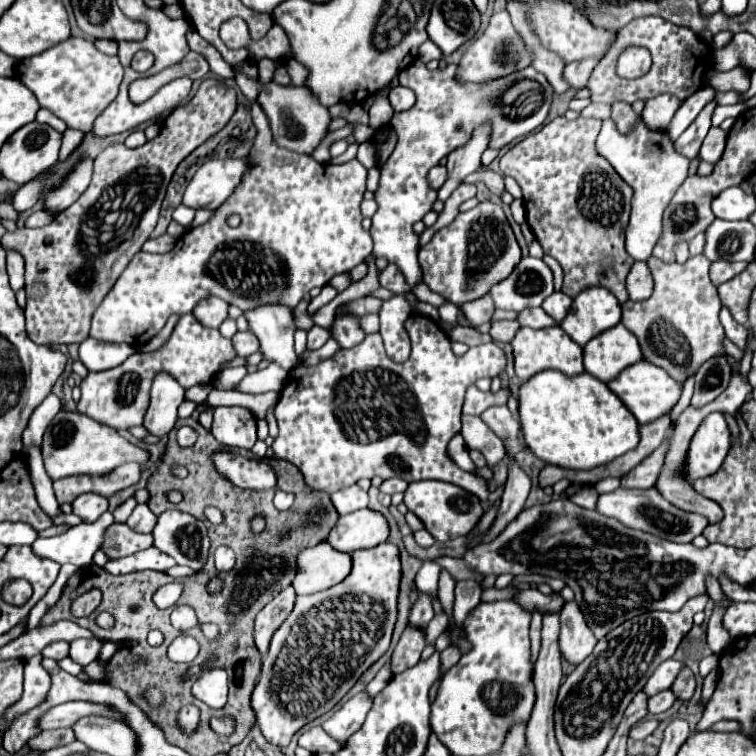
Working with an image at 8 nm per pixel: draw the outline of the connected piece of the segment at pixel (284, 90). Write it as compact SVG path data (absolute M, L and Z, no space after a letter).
M269 82L267 86L263 86L257 102L269 118L273 140L281 148L287 148L297 154L313 154L313 150L329 134L331 114L325 106L321 106L321 102L317 102L317 98L313 98L313 94L309 94L307 86L281 86Z

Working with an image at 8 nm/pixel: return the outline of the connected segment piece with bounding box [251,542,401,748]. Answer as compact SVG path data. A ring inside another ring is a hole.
M383 542L367 550L357 550L351 554L351 558L353 558L353 570L349 572L349 576L337 586L329 588L329 592L297 598L291 616L275 630L271 638L267 658L263 660L261 666L261 678L251 694L251 708L257 716L257 726L261 728L265 740L273 746L279 748L289 746L297 730L301 730L311 720L323 716L325 712L329 712L351 690L351 686L359 680L359 676L373 662L377 662L389 648L391 632L397 616L397 590L401 578L399 548L391 542ZM341 596L363 598L363 606L343 608L343 600L341 604L337 600L335 606L331 606L333 600ZM341 620L345 620L343 630L341 630ZM321 638L325 638L323 646L321 646ZM269 682L273 696L269 694Z

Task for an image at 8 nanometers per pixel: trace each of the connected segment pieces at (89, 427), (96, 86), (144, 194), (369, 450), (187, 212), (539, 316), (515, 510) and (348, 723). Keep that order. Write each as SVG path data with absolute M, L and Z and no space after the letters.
M57 412L43 434L41 448L43 448L45 470L51 476L51 480L57 480L57 472L65 472L63 476L71 476L71 474L103 476L125 462L147 462L149 460L149 454L143 448L133 446L113 428L103 426L95 422L93 418L79 414L79 412Z
M67 38L61 46L37 54L37 58L23 58L15 66L15 76L35 94L41 108L51 110L67 128L91 132L95 118L113 102L123 80L123 66L117 56L107 56L95 48L91 40Z
M214 79L203 80L191 102L175 108L165 118L161 132L153 140L133 150L125 144L105 148L95 158L95 172L87 192L51 224L37 230L21 228L1 238L5 250L15 250L25 260L27 336L35 344L81 344L89 336L93 312L131 258L149 240L175 168L201 142L217 134L236 108L234 89Z
M411 314L405 322L405 330L411 338L411 356L397 364L393 362L387 354L385 354L385 348L383 348L383 340L381 340L381 334L369 334L365 336L365 340L355 346L355 348L349 348L349 350L341 350L341 352L335 352L329 360L323 360L319 362L317 366L295 366L289 376L287 376L287 382L283 386L283 392L279 396L279 402L277 402L277 424L279 424L279 438L275 440L273 444L273 452L277 458L283 458L283 460L289 460L291 464L295 464L303 476L305 476L305 482L313 488L313 490L327 492L327 494L333 494L345 486L351 486L355 482L359 482L361 478L373 478L373 476L381 476L383 480L385 478L393 478L393 476L399 476L407 482L415 482L415 480L443 480L443 482L451 482L451 484L457 484L461 486L463 490L469 490L471 494L475 494L481 502L487 500L489 496L489 490L487 490L487 484L483 478L479 476L473 476L469 472L463 472L447 454L447 444L449 440L461 432L461 406L463 406L463 396L465 396L465 390L475 384L479 378L483 376L497 376L501 370L505 370L505 354L501 348L497 348L493 342L489 344L481 344L481 346L475 346L475 348L469 348L469 352L461 358L457 358L453 352L451 352L451 340L449 336L439 328L439 324L423 314Z
M183 204L177 206L175 212L173 212L173 220L179 222L181 226L189 226L191 220L193 220L193 216L195 216L195 210L189 208L189 206L183 206Z
M527 308L519 314L519 324L529 328L549 328L555 326L557 322L543 308Z
M511 458L509 476L507 476L505 492L501 498L501 506L499 506L493 528L485 536L485 542L491 540L493 536L497 536L509 524L509 520L513 520L523 510L523 504L525 504L529 492L531 492L531 478L521 470L521 466L515 462L515 458Z
M363 690L347 700L329 720L323 722L323 730L333 736L337 742L345 742L351 734L355 734L365 722L367 712L373 706L373 698Z

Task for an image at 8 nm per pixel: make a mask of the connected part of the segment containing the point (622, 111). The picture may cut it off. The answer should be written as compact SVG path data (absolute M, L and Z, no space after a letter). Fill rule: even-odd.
M615 102L613 104L613 116L611 118L617 124L621 134L629 134L635 128L635 124L639 122L639 114L635 114L633 108L625 102Z

